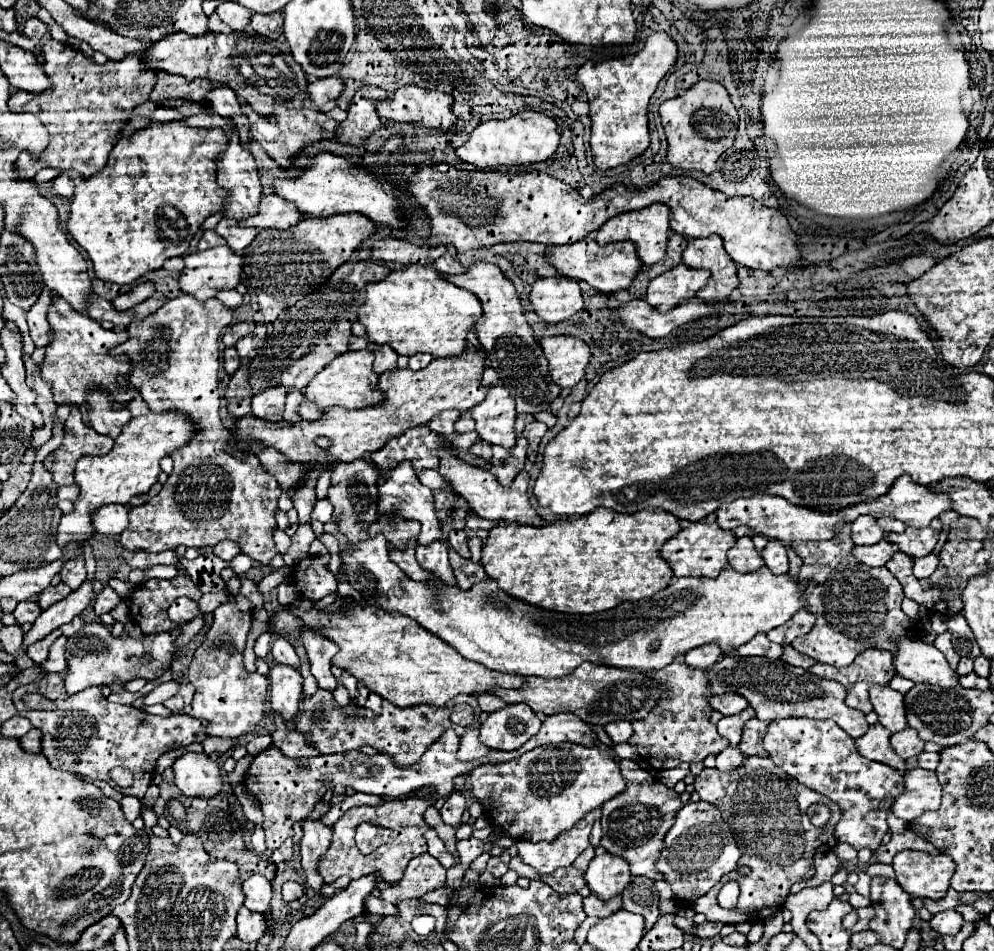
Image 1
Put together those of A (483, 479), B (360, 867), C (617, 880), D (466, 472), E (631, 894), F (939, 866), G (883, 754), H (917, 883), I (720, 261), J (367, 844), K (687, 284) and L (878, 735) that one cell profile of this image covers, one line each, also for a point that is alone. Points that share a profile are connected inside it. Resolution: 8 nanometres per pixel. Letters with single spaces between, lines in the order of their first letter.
A D
B
C
E
F H
G L
I
J
K

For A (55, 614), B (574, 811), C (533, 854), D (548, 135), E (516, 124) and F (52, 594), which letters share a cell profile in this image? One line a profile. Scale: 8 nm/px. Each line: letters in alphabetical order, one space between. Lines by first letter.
A
B
C
D E
F

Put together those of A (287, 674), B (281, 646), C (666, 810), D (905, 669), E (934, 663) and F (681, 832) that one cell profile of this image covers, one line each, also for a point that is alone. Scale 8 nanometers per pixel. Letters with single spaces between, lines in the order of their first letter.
A
B
C
D E
F

